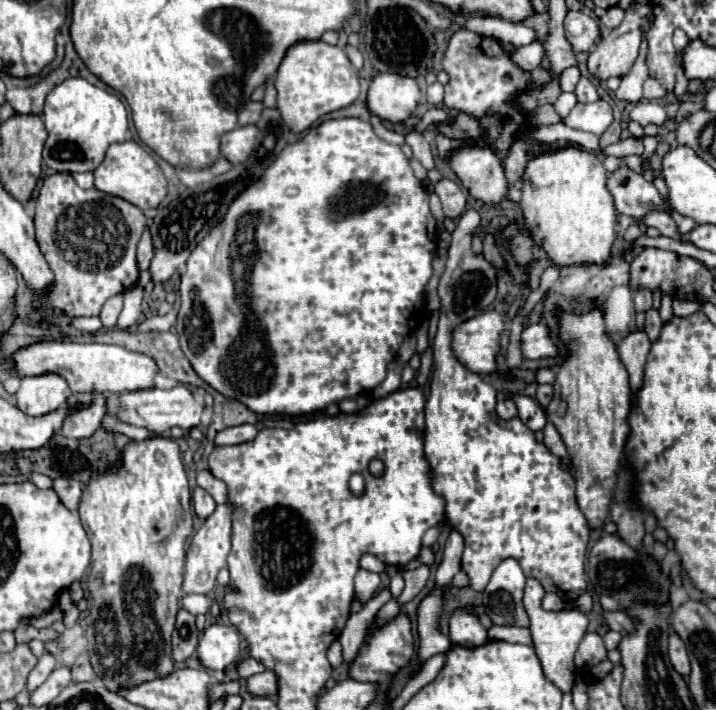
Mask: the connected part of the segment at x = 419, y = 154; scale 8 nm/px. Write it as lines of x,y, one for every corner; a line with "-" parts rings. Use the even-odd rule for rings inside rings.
416,132
406,134
406,144
412,148
414,158
420,160
426,170
434,168
434,158
432,158
432,152
430,152
430,144
420,134
416,134

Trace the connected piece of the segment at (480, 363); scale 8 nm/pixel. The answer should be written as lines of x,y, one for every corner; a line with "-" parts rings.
484,312
456,326
452,338
452,350
460,364
474,374
492,374
500,366
496,356
500,352
500,336
508,322
500,312

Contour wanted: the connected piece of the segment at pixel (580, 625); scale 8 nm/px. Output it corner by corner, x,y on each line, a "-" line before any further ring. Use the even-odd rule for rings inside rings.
530,578
524,590
524,608
530,616
530,632
532,632
532,648
536,656
540,656
540,666
544,668
544,676
552,680
562,692
570,692
572,684
576,680
576,670
574,670
574,654
580,644
580,640
586,634
586,626
589,624
587,614
572,608
562,610
562,612
546,612
540,602
544,596
544,588
540,586
538,580

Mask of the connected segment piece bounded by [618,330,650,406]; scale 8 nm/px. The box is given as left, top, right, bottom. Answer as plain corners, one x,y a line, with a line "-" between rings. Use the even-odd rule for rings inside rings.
634,330
632,334
628,334
622,344
618,346
618,354
620,360
630,376
630,390
632,390
632,406
634,406
634,398
636,392
642,386
642,378
644,378
644,366
646,366
646,356
650,352
650,340
646,336
646,332

